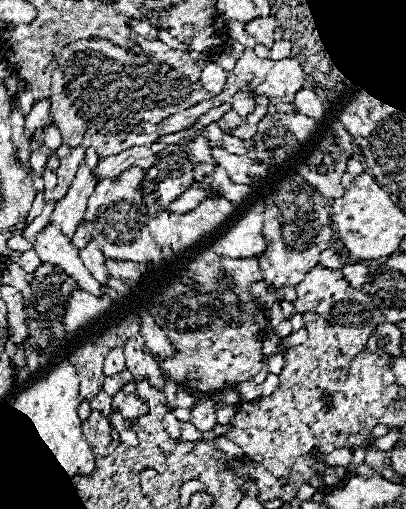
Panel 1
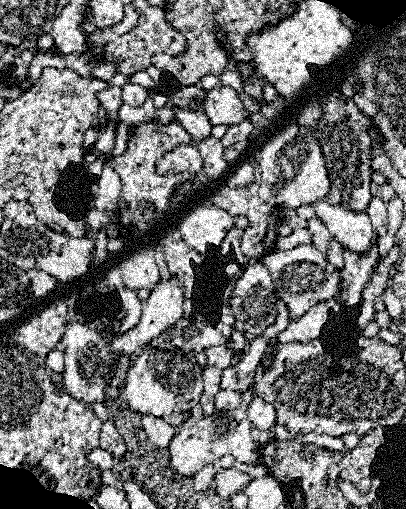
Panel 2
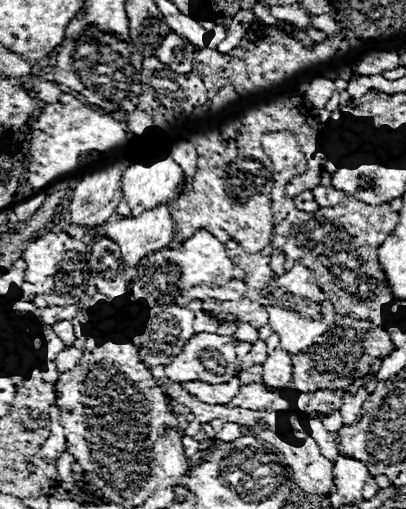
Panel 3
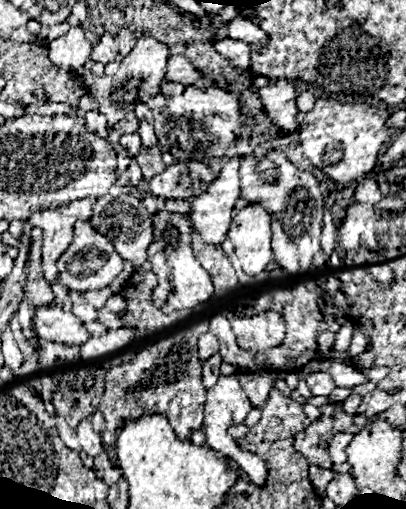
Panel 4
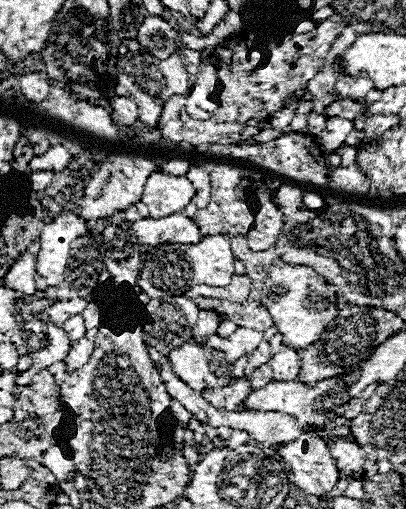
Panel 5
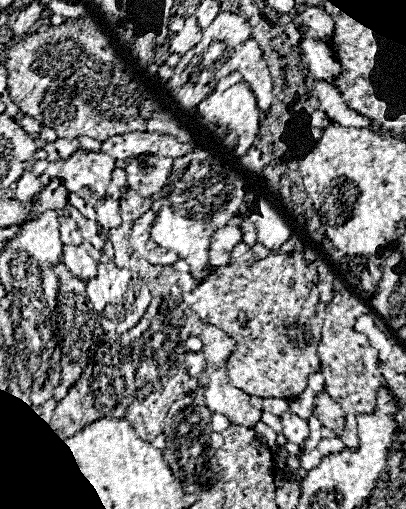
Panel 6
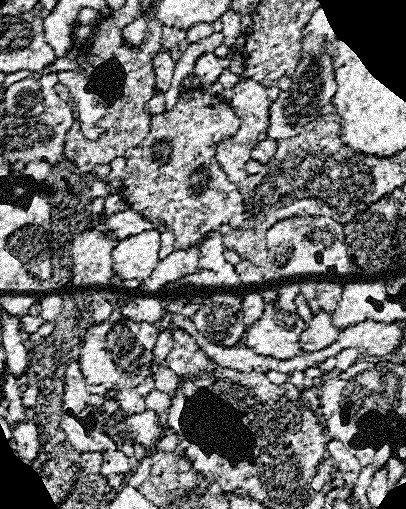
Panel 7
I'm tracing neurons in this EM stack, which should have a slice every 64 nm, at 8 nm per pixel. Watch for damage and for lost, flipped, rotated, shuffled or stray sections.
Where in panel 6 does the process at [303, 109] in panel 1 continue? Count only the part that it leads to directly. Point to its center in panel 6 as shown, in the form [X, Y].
[246, 58]

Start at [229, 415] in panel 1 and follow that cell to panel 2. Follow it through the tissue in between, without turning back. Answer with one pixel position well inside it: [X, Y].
[128, 114]

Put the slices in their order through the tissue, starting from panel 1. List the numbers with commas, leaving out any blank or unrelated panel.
1, 2, 4, 3, 5, 7, 6

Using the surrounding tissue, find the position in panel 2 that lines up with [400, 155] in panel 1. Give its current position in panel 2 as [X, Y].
[15, 386]

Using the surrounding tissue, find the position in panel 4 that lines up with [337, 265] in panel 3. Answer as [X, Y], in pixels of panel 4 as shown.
[154, 371]

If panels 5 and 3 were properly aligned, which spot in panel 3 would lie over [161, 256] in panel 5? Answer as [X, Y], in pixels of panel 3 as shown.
[147, 264]

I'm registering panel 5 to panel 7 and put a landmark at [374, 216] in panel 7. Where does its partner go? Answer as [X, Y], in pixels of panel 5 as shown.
[373, 314]

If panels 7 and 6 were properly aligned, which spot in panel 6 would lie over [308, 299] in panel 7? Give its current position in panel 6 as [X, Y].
[83, 219]

